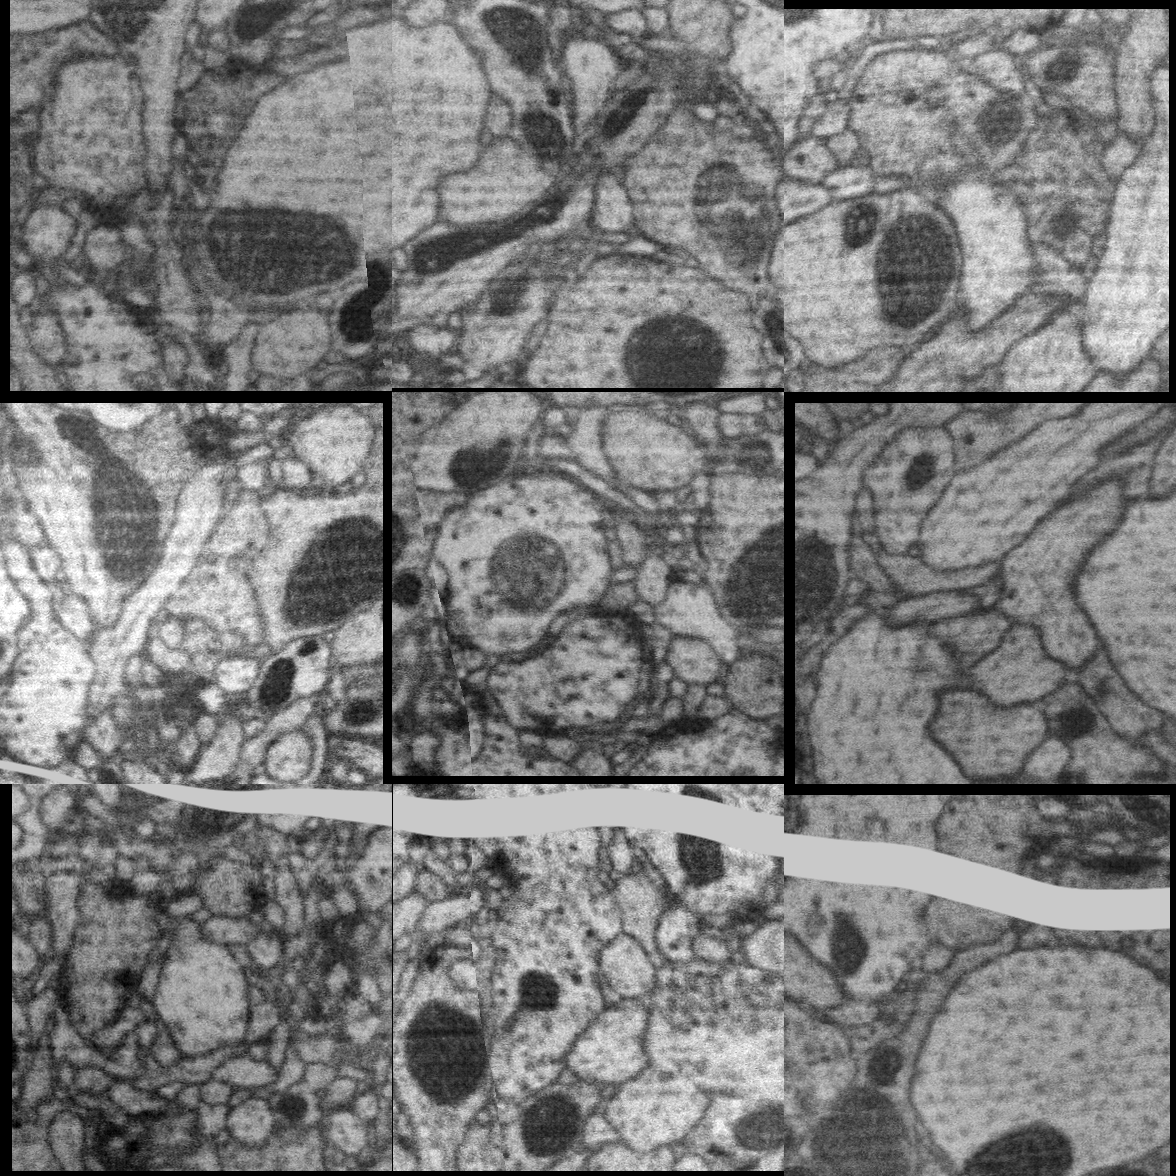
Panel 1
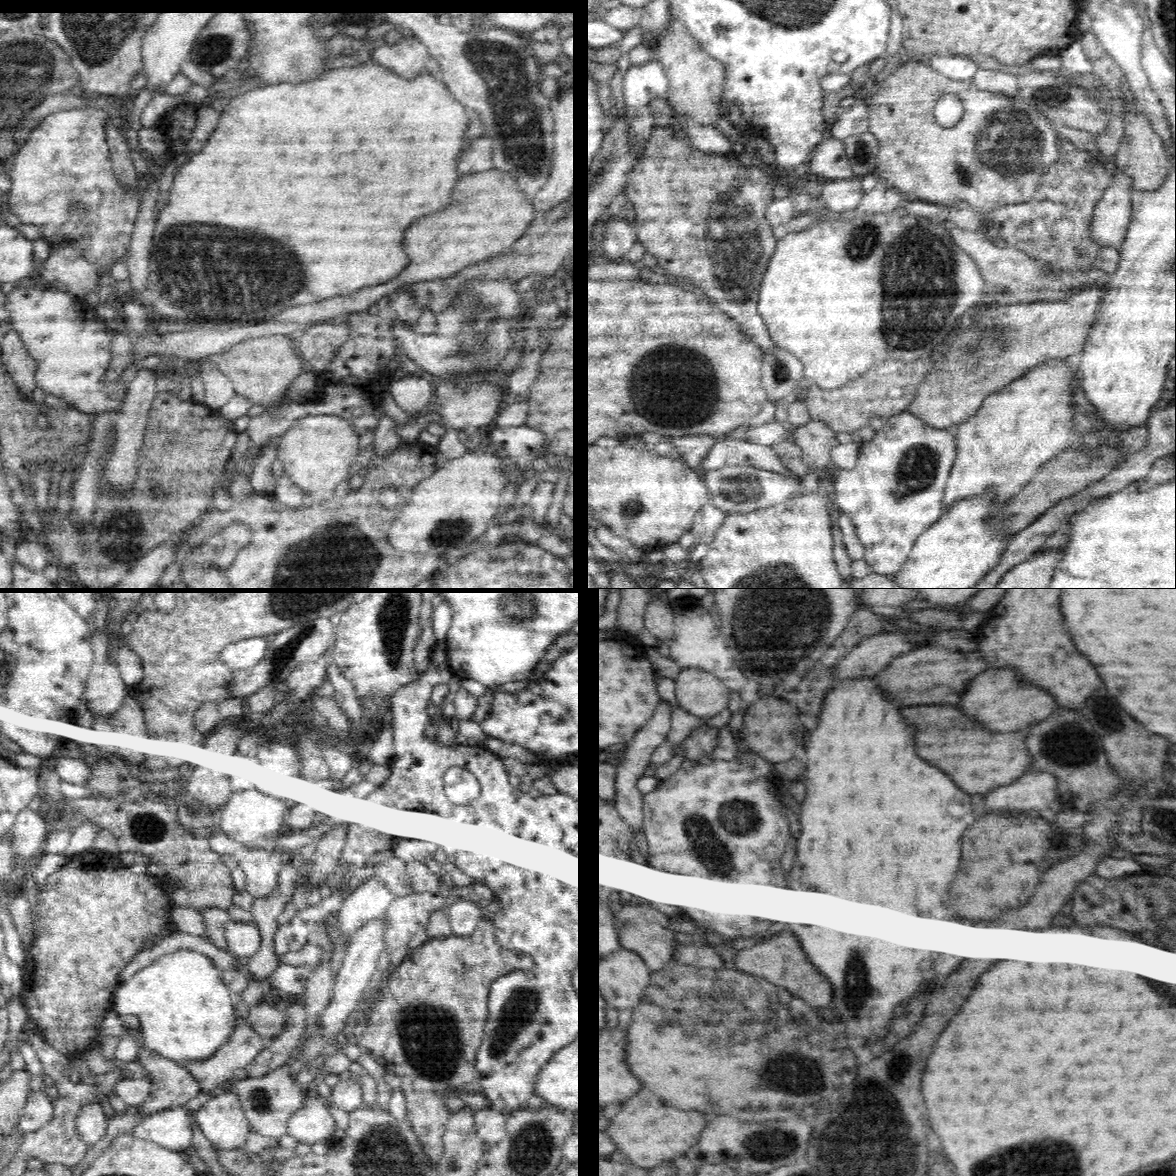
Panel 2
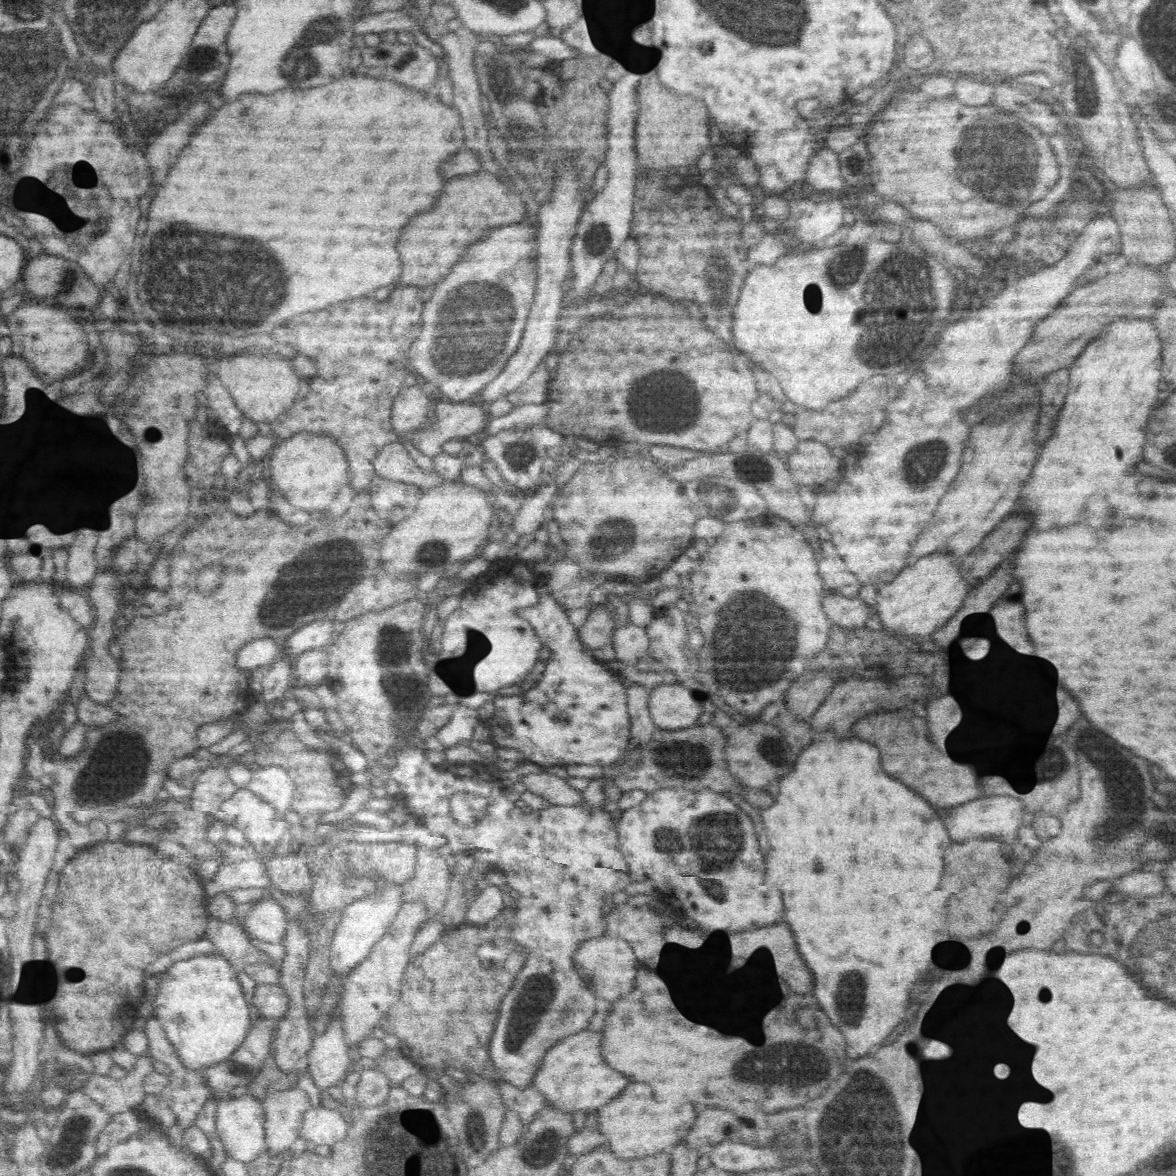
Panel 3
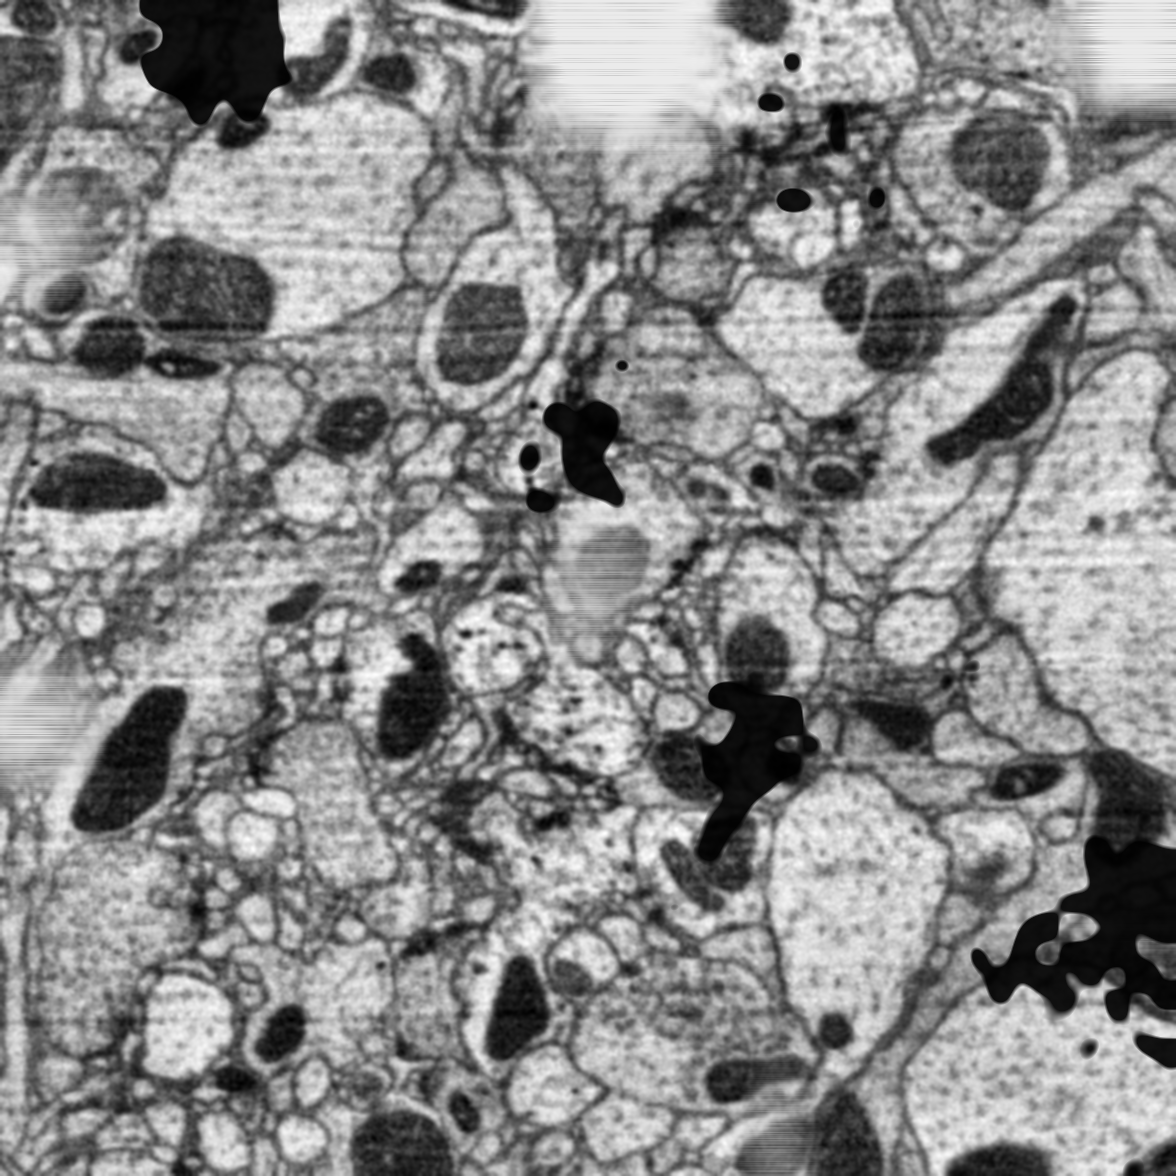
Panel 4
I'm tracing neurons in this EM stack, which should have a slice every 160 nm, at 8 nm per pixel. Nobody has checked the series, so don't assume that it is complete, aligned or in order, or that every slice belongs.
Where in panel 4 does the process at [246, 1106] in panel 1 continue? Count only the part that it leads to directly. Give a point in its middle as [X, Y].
[226, 1148]

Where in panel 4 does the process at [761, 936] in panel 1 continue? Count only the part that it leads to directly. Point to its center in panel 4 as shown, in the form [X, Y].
[755, 946]

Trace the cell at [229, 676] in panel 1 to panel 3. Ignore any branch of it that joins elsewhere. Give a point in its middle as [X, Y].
[260, 653]

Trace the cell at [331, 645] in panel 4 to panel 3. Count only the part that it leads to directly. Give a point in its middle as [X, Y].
[311, 668]

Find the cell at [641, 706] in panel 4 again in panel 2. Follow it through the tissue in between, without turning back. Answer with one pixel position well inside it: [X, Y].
[636, 756]

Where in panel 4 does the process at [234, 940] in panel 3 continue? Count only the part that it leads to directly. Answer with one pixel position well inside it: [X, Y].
[323, 1008]

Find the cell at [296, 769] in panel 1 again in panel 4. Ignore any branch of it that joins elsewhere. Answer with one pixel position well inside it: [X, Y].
[275, 803]

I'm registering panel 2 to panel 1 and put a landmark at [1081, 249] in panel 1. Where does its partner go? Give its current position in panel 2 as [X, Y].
[1089, 265]

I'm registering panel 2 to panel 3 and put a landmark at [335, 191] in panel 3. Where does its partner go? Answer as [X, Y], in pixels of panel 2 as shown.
[331, 197]

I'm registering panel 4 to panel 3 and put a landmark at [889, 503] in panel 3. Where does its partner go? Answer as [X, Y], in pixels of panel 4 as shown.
[898, 504]

